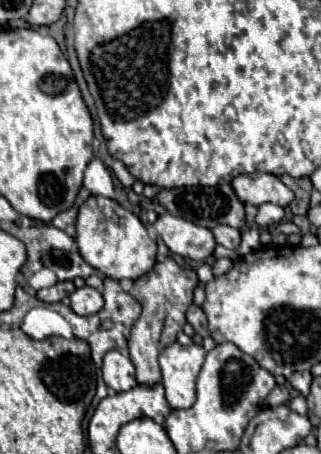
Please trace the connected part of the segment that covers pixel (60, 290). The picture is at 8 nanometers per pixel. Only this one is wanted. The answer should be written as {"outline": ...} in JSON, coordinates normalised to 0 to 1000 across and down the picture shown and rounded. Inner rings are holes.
{"outline":[[[196,619],[196,623],[178,623],[165,632],[146,632],[146,637],[121,637],[115,641],[115,654],[140,667],[171,667],[171,663],[190,663],[202,650],[221,650],[234,637],[234,628],[221,619]]]}

